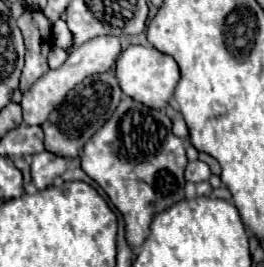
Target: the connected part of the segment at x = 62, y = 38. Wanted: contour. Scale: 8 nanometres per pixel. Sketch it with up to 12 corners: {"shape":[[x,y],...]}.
{"shape":[[63,17],[53,25],[53,43],[69,49],[69,33]]}

